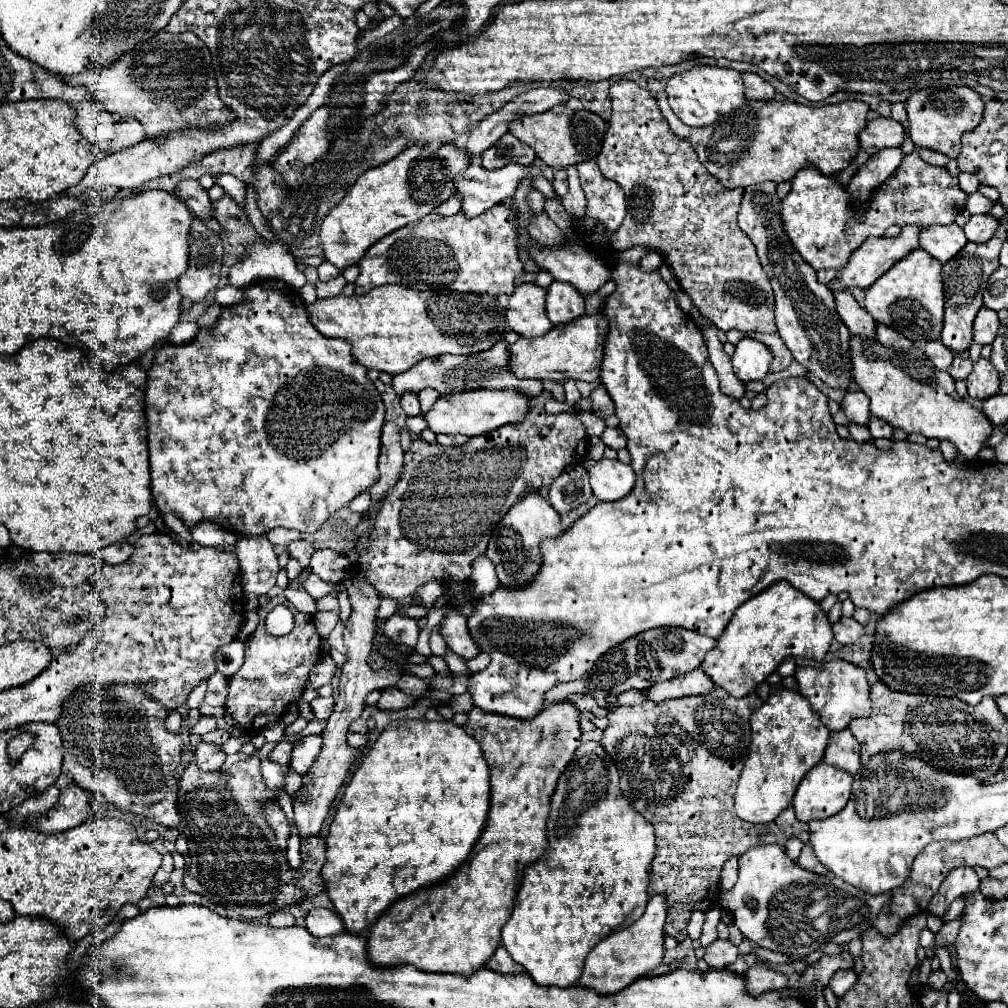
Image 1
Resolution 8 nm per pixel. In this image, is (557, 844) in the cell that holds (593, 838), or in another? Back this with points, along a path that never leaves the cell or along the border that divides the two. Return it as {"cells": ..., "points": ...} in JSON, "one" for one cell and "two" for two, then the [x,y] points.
{"cells":"one","points":[[574,833]]}

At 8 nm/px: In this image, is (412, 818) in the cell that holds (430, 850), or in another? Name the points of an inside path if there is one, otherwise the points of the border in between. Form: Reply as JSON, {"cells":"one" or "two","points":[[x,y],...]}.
{"cells":"one","points":[[418,834]]}

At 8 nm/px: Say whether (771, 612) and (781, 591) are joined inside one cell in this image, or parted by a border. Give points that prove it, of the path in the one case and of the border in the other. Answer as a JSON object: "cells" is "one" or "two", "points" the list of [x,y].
{"cells":"one","points":[[773,595]]}

